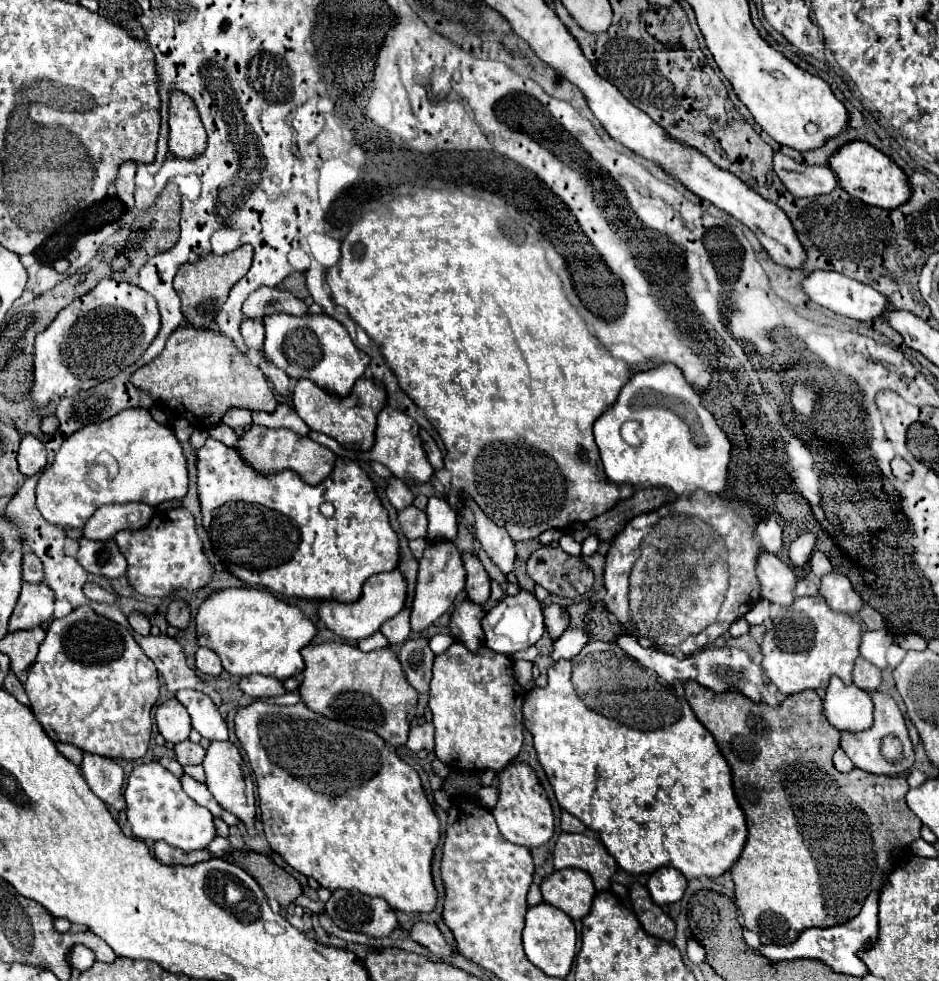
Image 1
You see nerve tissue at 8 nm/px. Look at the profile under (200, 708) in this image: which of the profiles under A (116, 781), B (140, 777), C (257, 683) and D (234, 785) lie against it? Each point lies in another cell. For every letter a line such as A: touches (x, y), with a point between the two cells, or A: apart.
A: apart
B: apart
C: apart
D: touches (220, 740)

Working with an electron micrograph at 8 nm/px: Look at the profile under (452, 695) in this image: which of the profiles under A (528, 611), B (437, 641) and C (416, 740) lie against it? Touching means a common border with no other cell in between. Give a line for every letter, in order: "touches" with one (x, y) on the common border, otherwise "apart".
A: touches (497, 651)
B: touches (445, 650)
C: touches (433, 736)

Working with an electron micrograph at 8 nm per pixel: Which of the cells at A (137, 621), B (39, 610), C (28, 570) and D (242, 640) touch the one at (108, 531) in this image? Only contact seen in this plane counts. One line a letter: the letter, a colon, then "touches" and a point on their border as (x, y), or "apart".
A: apart
B: apart
C: apart
D: apart

